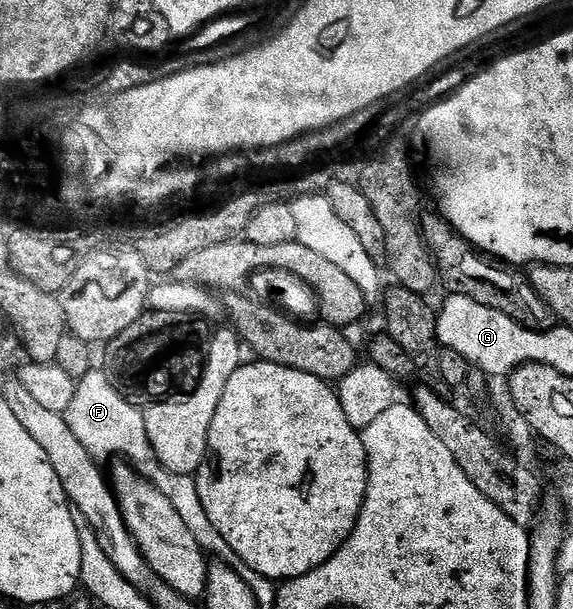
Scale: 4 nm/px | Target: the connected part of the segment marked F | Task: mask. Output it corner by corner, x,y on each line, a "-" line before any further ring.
93,369
75,384
73,402
65,412
65,418
69,429
73,429
77,441
81,441
85,449
89,449
89,453
96,461
122,457
130,463
144,479
151,480
157,489
161,489
161,493
165,493
165,497
169,497
169,501
173,501
173,509
181,513
185,525
189,525
193,537
197,537
197,541
208,556
218,557
223,561
230,560
232,554
229,545
225,537
221,537
221,533
213,529
213,521
209,521
209,513
205,513
205,505
201,505
201,497
197,493
194,478
190,475
174,475
159,464
153,453
153,445
149,445
149,433
145,433
143,411
135,408
136,404
116,386
112,376
106,370
103,371

